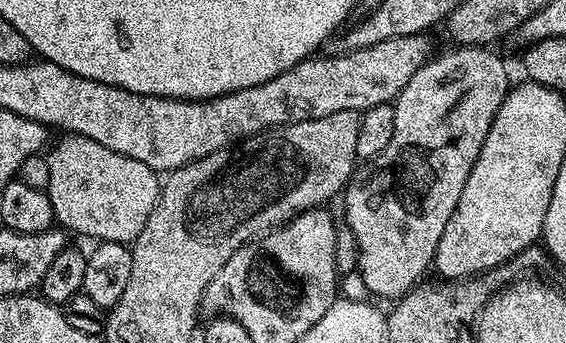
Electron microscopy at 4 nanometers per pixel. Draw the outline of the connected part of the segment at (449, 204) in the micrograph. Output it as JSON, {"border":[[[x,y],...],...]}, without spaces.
{"border":[[[460,46],[449,54],[433,57],[400,90],[394,100],[394,136],[390,144],[376,158],[371,159],[365,174],[357,173],[343,191],[343,221],[352,231],[356,241],[358,271],[368,288],[369,295],[399,300],[425,277],[424,274],[435,263],[438,240],[446,232],[446,223],[458,208],[458,196],[470,180],[474,160],[486,144],[486,132],[498,116],[502,100],[506,100],[510,89],[508,70],[495,54],[495,49],[483,46]]]}

